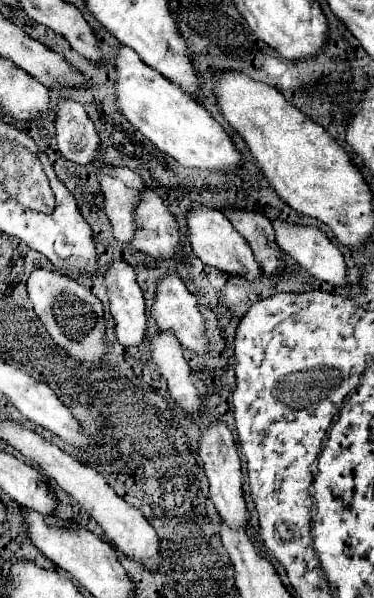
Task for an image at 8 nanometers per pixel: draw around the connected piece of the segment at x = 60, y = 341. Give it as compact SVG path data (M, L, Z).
M33 269L27 279L27 293L35 307L35 313L47 327L49 335L57 345L67 349L73 357L81 359L81 363L89 363L93 367L99 365L101 357L107 353L105 347L105 319L101 301L81 283L71 279L69 275L61 275L57 271Z

